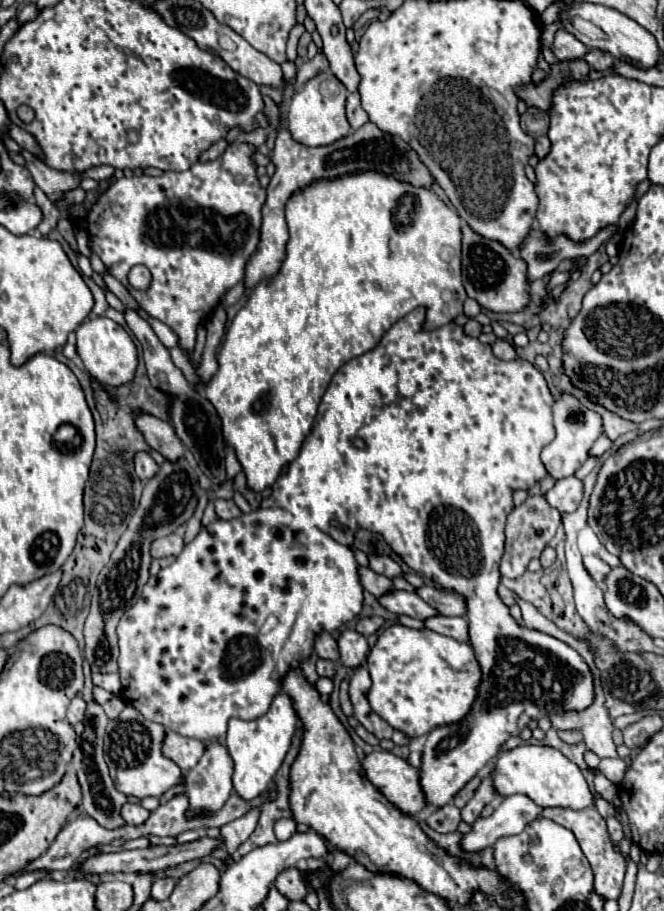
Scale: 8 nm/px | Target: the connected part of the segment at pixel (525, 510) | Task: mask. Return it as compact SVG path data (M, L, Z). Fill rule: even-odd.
M528 496L520 506L516 506L506 520L506 550L500 562L500 574L506 578L518 578L526 572L532 558L538 558L544 546L554 538L560 526L560 512L550 508L542 496Z

